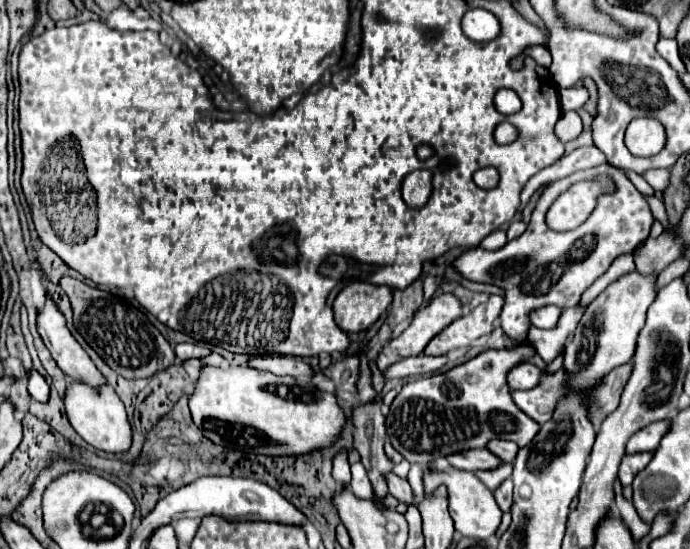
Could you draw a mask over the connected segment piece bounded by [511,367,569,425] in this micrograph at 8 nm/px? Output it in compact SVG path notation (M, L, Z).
M561 367L555 373L547 373L545 369L541 371L537 387L529 391L511 391L513 401L521 411L525 411L533 421L539 425L547 423L559 403L567 395L567 369Z

